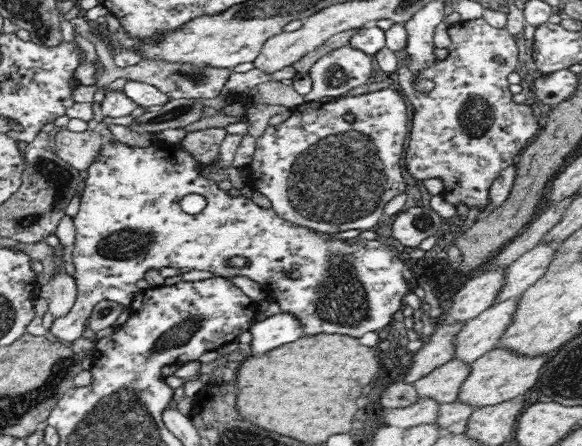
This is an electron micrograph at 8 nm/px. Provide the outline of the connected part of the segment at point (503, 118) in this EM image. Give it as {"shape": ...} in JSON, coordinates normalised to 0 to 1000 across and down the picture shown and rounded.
{"shape":[[[830,38],[821,43],[809,43],[804,47],[790,47],[782,54],[771,58],[768,74],[773,83],[775,99],[768,105],[770,121],[759,132],[746,137],[739,150],[725,150],[722,159],[718,159],[720,173],[732,173],[732,177],[742,177],[747,186],[747,195],[735,209],[718,206],[708,197],[708,166],[703,141],[706,139],[706,128],[699,119],[696,130],[691,137],[691,146],[686,155],[680,157],[684,166],[684,191],[687,209],[691,209],[691,217],[696,213],[698,222],[704,226],[704,235],[708,235],[710,253],[708,269],[704,271],[704,296],[701,307],[704,307],[704,316],[701,316],[703,325],[698,334],[698,352],[696,352],[696,374],[704,395],[718,415],[722,417],[732,401],[742,401],[742,397],[756,397],[759,406],[763,406],[763,424],[758,430],[758,437],[770,448],[770,455],[777,460],[787,460],[787,455],[801,455],[806,464],[821,464],[821,469],[828,469],[832,460],[837,460],[838,453],[838,424],[840,417],[845,415],[849,404],[854,404],[859,397],[864,379],[876,374],[887,365],[888,348],[895,343],[897,334],[904,330],[911,321],[911,312],[919,307],[928,294],[928,280],[924,280],[924,262],[914,251],[914,242],[911,238],[904,240],[900,233],[883,231],[880,226],[880,209],[873,202],[873,182],[869,173],[876,168],[887,155],[887,146],[890,146],[890,105],[880,85],[880,76],[869,67],[869,63],[856,65],[845,56],[842,56]]]}

